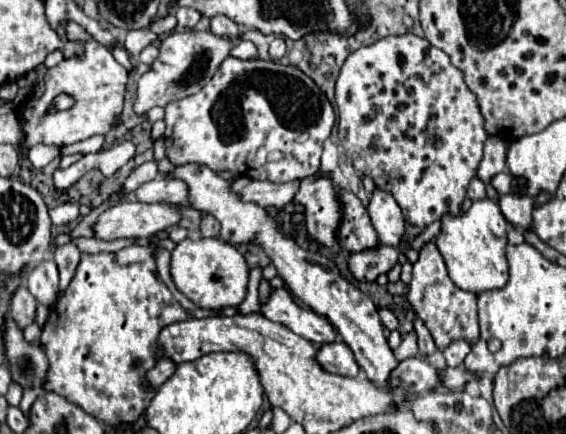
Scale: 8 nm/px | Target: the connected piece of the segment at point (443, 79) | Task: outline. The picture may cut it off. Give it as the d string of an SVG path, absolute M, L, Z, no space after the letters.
M402 34L402 36L386 36L382 40L376 40L370 46L358 48L354 50L342 64L340 68L340 76L336 80L336 106L338 106L338 138L342 142L342 146L346 148L346 152L352 158L352 164L356 168L356 172L360 176L370 176L374 180L374 184L386 192L390 192L394 196L394 200L398 202L404 218L420 228L426 228L428 224L440 220L446 212L460 212L460 204L466 198L466 190L470 180L476 176L478 164L482 160L482 146L488 140L488 132L484 130L484 118L480 114L476 96L470 92L470 88L464 82L462 70L458 70L456 66L452 66L450 58L446 56L446 52L442 52L440 48L434 48L426 38L420 38L416 34Z

